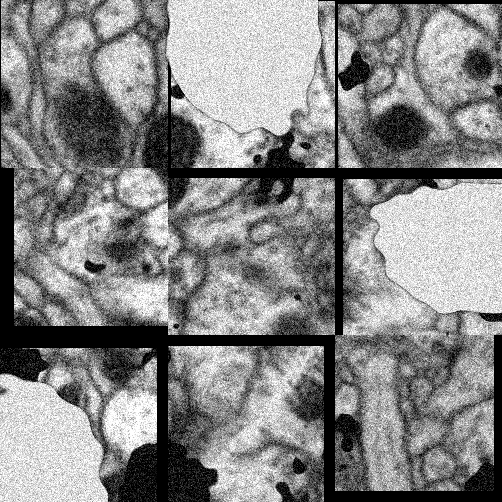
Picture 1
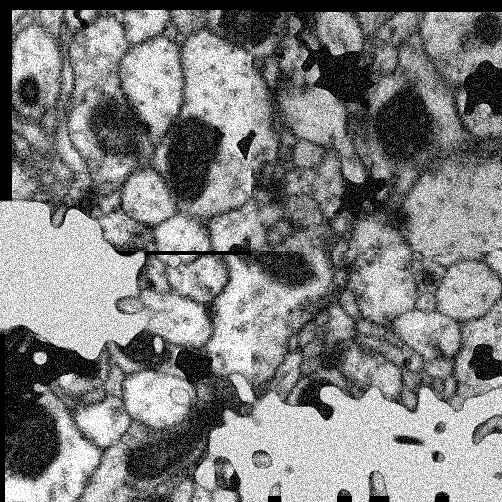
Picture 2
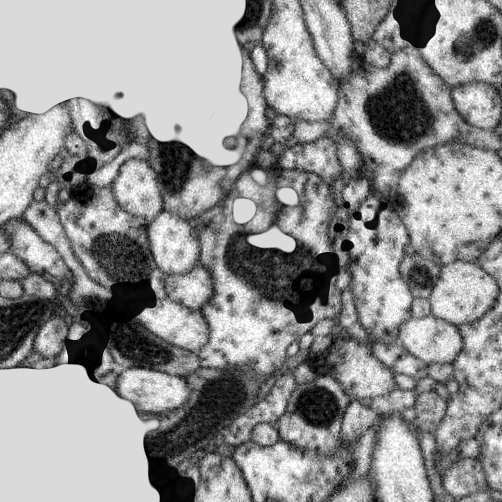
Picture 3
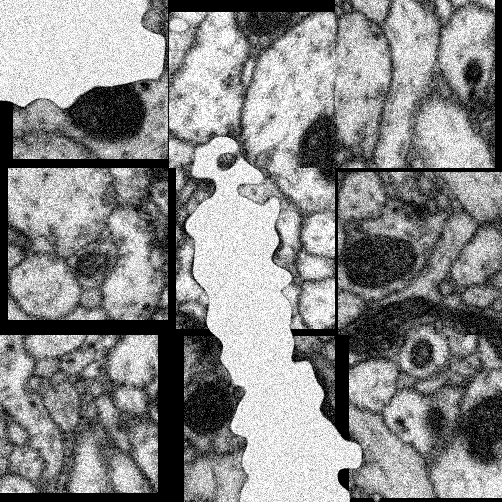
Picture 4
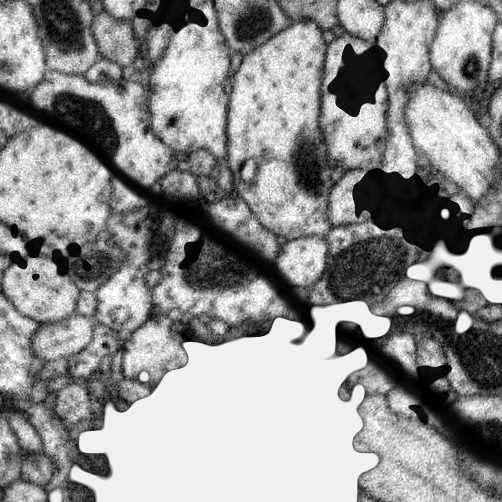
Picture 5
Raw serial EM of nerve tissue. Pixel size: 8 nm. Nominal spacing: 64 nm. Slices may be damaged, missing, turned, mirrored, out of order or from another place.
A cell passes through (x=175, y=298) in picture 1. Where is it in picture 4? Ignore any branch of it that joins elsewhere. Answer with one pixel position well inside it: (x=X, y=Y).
(x=312, y=268)

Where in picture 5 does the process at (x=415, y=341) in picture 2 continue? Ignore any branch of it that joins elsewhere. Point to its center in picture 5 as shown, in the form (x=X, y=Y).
(x=54, y=341)

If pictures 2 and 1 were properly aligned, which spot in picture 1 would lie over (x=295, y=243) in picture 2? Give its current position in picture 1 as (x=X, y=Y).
(x=278, y=242)

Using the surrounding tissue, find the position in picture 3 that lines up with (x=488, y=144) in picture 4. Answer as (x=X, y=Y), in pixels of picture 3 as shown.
(x=4, y=128)

